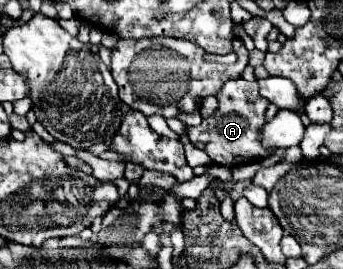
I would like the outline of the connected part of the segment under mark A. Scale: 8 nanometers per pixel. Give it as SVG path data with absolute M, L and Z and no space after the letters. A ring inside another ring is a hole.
M230 79L220 89L218 109L206 117L198 127L186 127L186 137L194 147L200 147L212 163L224 165L224 167L238 167L248 161L256 161L266 157L268 153L260 145L260 129L264 125L264 113L268 107L268 101L258 95L258 83L256 81L244 81L244 79Z

